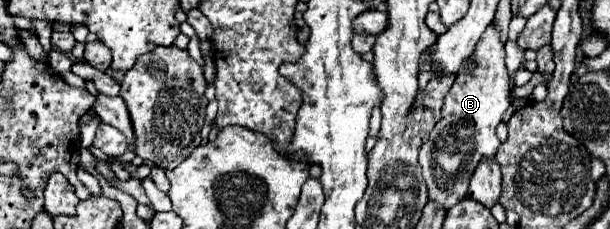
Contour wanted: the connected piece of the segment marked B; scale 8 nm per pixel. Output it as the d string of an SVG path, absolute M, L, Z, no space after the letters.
M492 23L482 41L476 45L474 61L478 63L474 73L460 69L452 89L448 91L442 107L442 119L434 125L428 141L420 149L420 165L424 179L428 183L430 199L440 207L450 209L468 193L468 181L482 157L494 157L500 139L496 137L496 127L502 121L502 115L510 107L512 81L504 63L504 43L500 41L500 29Z

